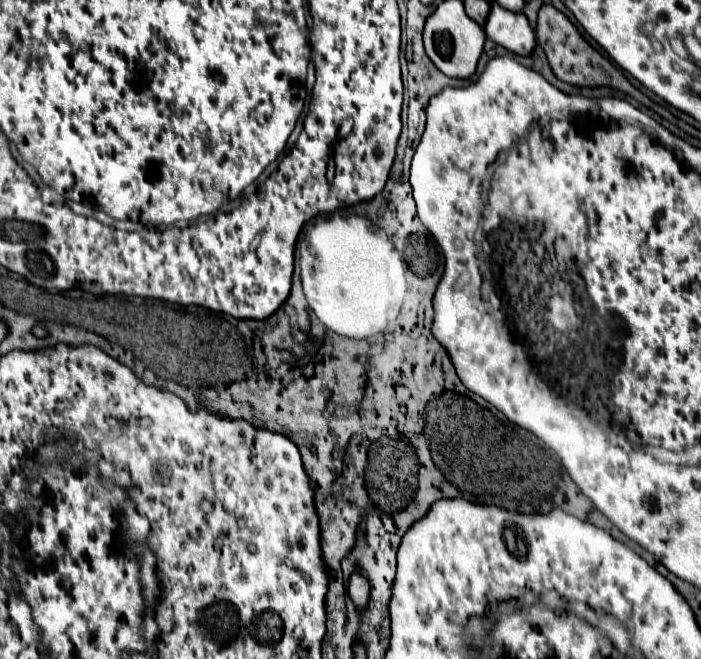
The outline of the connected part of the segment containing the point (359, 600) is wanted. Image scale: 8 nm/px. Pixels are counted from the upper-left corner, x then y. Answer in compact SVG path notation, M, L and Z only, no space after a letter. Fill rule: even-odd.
M354 574L350 578L350 584L348 584L348 594L350 598L354 600L356 604L356 610L364 610L366 608L366 602L368 602L368 592L370 592L370 586L368 586L368 580L360 574Z

